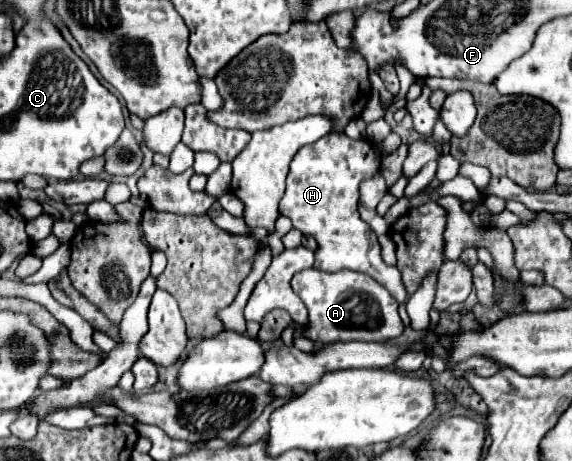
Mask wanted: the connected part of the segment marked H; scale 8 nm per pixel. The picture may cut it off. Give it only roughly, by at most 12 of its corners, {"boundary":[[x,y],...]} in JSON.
{"boundary":[[330,133],[290,163],[280,213],[318,243],[314,269],[406,291],[358,215],[378,171],[366,139]]}

